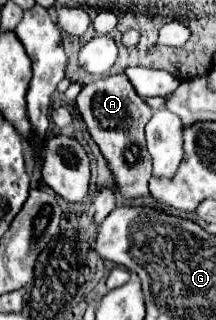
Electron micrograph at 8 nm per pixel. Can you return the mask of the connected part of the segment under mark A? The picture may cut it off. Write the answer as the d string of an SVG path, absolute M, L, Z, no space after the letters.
M115 74L83 86L75 106L107 162L117 192L125 198L145 196L151 178L151 156L147 152L143 128L151 118L151 108L141 96L137 96L129 78L125 74Z

